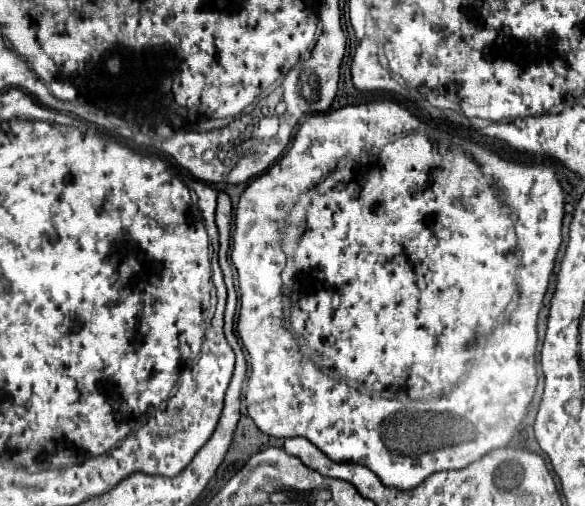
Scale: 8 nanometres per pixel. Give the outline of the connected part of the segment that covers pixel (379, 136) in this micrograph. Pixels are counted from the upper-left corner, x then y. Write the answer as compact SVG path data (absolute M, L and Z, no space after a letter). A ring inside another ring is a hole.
M376 100L376 102L368 102L368 104L356 104L356 106L344 106L340 110L334 110L334 112L324 112L324 114L310 114L302 126L298 128L298 134L294 136L294 139L285 152L285 154L276 162L274 166L270 166L264 174L260 174L258 178L254 178L248 188L242 192L240 196L240 202L238 202L238 208L236 208L236 230L234 230L234 238L232 238L232 252L230 252L230 258L234 262L237 270L237 283L238 292L240 295L240 314L238 314L238 324L236 324L236 332L238 336L242 338L242 344L246 346L250 358L252 358L252 374L248 378L248 386L246 386L246 402L248 402L248 414L250 418L256 422L256 426L268 434L268 436L276 436L276 438L292 438L292 436L302 436L302 438L308 438L312 444L316 444L330 460L334 462L354 462L354 464L362 464L366 468L370 468L386 486L394 486L394 488L400 488L400 490L412 490L416 488L418 484L422 484L430 474L434 472L440 472L440 470L460 470L460 468L466 468L468 464L480 460L482 456L486 456L490 450L496 450L496 448L504 448L510 438L512 438L512 432L514 428L522 422L522 418L526 416L528 412L528 404L532 401L532 394L534 394L534 388L536 388L536 360L534 360L534 354L536 354L536 347L538 343L537 335L537 321L538 314L542 307L543 298L546 294L546 288L548 288L548 282L550 282L550 274L552 274L552 268L554 268L554 260L556 260L556 254L558 254L558 248L560 248L560 226L562 226L562 216L564 216L564 196L562 196L562 188L560 188L560 182L554 174L554 170L550 166L542 166L542 164L520 164L520 162L510 162L510 160L504 160L500 156L496 156L492 150L484 148L484 146L478 146L474 144L474 160L464 154L464 150L460 150L458 146L448 146L448 148L440 148L436 146L432 140L428 140L428 136L422 132L416 132L420 128L420 120L413 114L410 114L406 108L402 108L400 104L392 102L392 100ZM298 272L302 272L304 276L308 276L310 282L314 282L313 295L302 294L292 310L290 310L290 320L284 318L284 296L282 296L282 278L292 278L292 291L294 286L294 278ZM486 336L510 336L510 340L502 340L502 348L506 348L506 352L482 352L482 356L478 356L478 352L474 352L476 346L482 346ZM370 392L394 392L392 398L386 398L386 396L378 396L378 394L370 394Z

